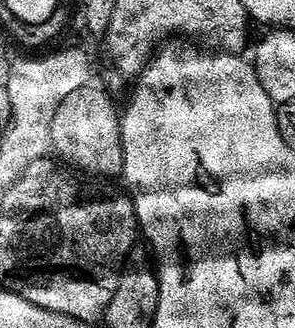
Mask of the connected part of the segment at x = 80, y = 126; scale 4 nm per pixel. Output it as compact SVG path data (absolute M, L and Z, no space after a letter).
M87 86L74 90L72 94L67 94L66 98L62 99L50 125L52 152L65 165L81 173L91 174L96 178L104 178L100 176L116 178L120 176L122 170L120 112L112 105L111 98L107 96L109 93L103 87L101 88Z

